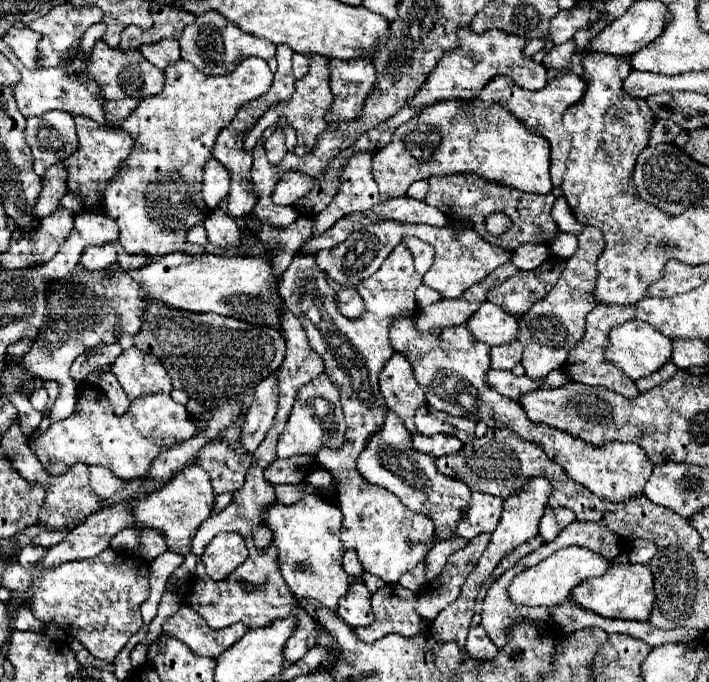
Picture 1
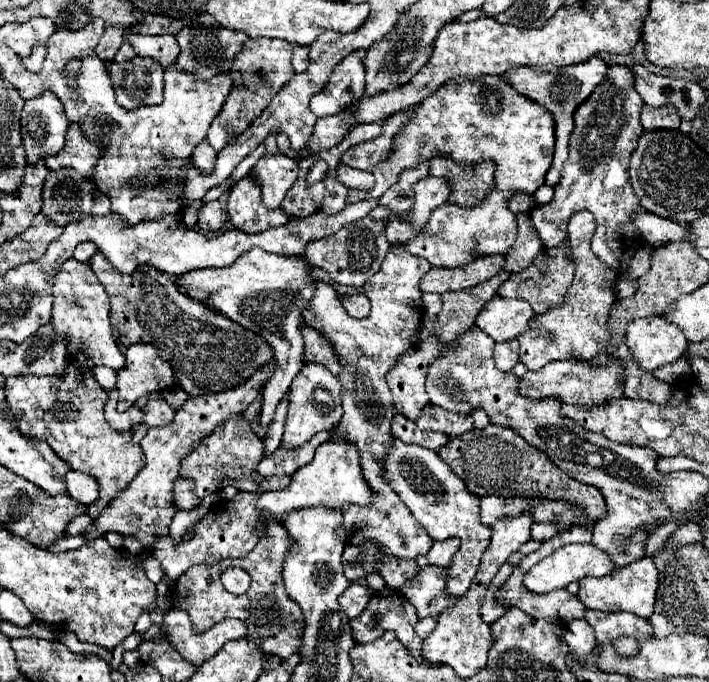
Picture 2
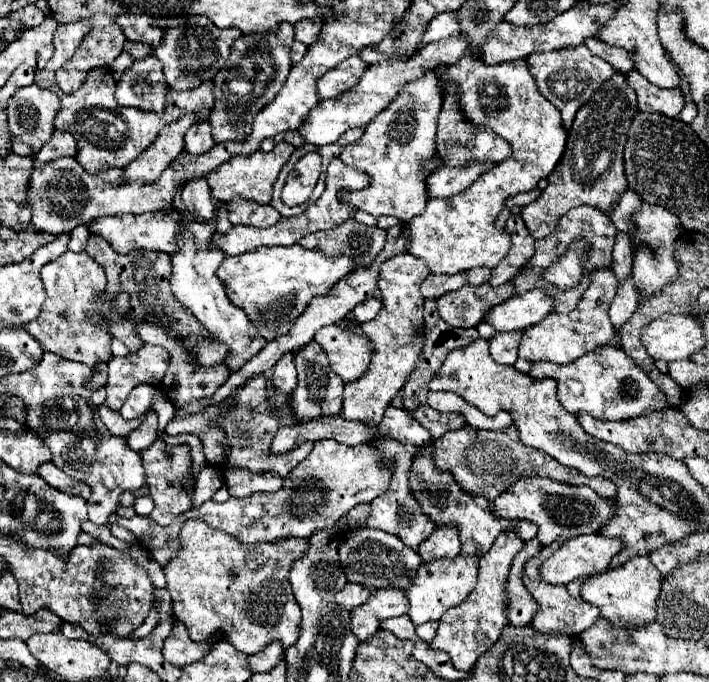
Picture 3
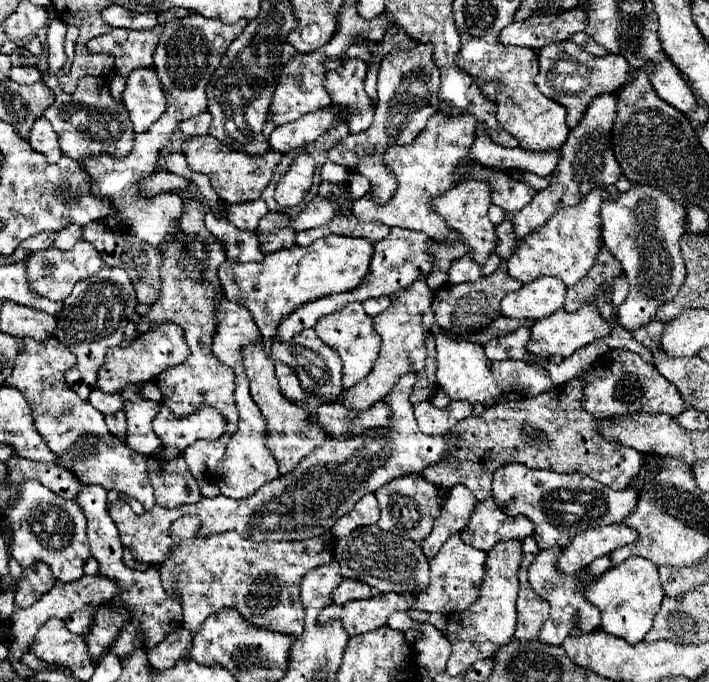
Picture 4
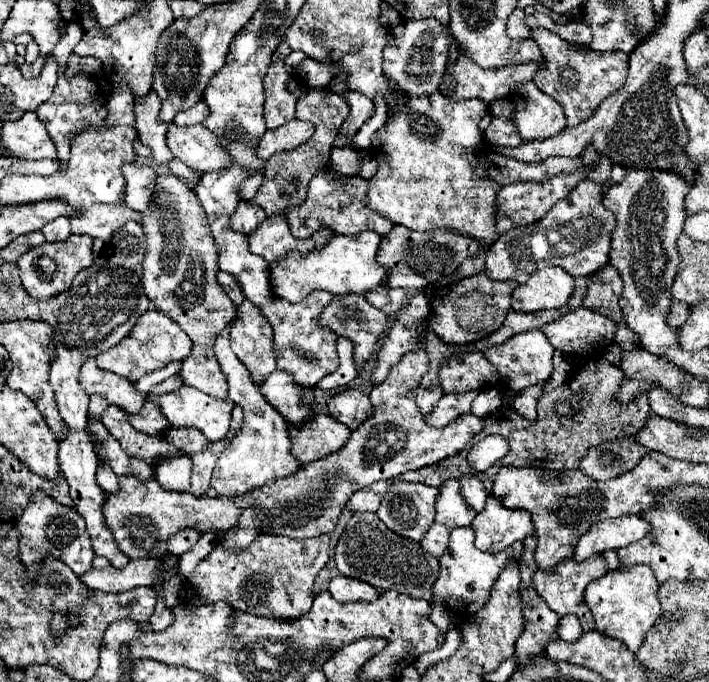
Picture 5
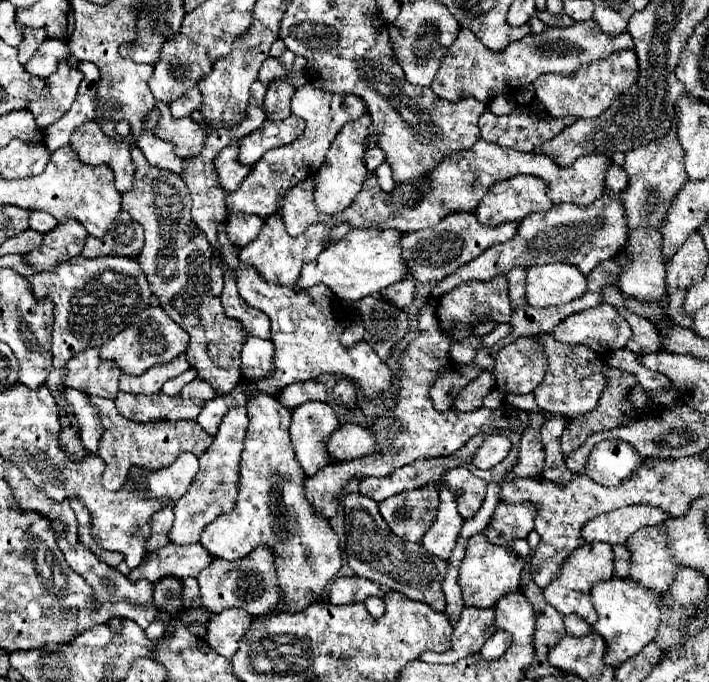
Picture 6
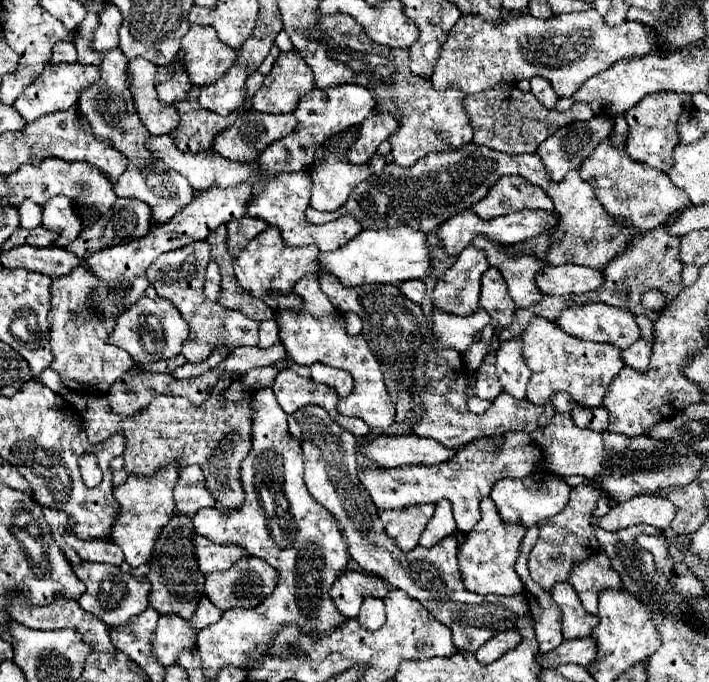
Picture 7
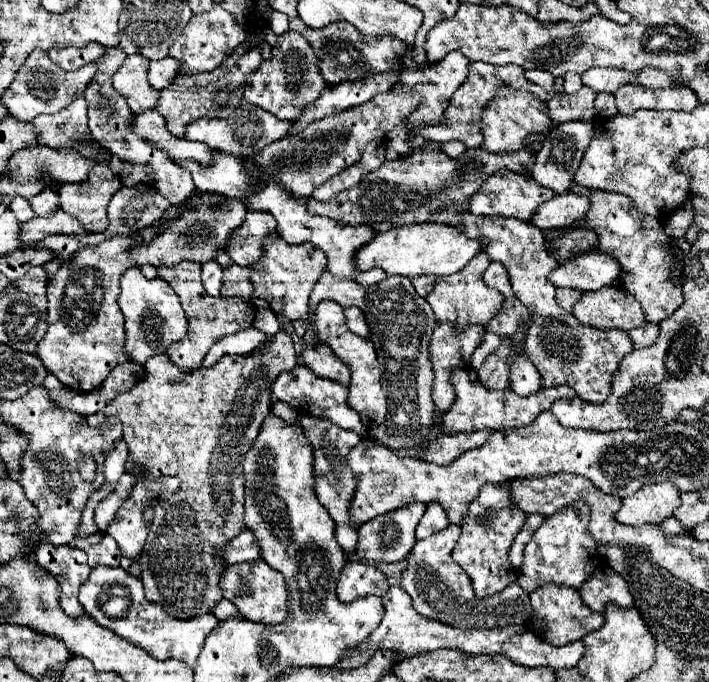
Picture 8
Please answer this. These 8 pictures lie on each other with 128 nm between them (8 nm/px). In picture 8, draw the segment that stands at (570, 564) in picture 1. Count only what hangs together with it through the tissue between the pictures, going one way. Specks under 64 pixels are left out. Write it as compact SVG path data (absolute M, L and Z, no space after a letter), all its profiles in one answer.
M670 482L648 484L644 488L640 488L636 494L622 500L622 508L616 512L616 520L620 524L630 524L630 526L634 526L634 524L660 524L668 516L672 516L678 506L680 506L680 492Z

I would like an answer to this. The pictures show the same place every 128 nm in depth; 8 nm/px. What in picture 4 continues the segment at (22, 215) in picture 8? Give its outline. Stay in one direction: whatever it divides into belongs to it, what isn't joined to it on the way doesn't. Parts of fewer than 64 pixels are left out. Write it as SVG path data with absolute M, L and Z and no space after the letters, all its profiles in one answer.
M70 224L68 228L56 232L56 238L54 238L54 246L60 248L60 250L70 250L78 240L82 238L82 228L76 226L76 224Z

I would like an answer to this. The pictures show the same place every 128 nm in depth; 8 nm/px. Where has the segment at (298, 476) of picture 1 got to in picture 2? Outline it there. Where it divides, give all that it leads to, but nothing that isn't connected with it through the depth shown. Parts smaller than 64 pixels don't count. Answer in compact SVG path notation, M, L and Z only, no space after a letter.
M320 432L316 434L310 442L306 442L302 448L296 448L296 450L284 450L284 448L278 448L272 456L264 458L260 464L258 464L258 472L262 476L280 476L280 474L286 474L286 476L292 476L296 470L300 470L304 464L310 464L316 448L326 442L328 438L332 436L332 432Z

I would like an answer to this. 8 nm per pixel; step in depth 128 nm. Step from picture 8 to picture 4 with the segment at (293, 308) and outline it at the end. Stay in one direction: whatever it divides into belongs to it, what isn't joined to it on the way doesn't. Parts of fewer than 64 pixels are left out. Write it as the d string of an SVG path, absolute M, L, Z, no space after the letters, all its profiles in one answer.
M270 212L268 216L260 220L260 226L256 232L258 232L260 248L264 254L276 252L278 248L294 246L294 232L288 226L288 220L290 220L288 216L278 212Z

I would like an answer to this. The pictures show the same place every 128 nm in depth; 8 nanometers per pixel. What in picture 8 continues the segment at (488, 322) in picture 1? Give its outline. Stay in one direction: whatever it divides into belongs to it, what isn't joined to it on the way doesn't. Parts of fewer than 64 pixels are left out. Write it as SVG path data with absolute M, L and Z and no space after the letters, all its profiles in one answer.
M586 252L548 274L548 282L556 288L574 288L580 292L596 292L612 284L620 274L620 264L602 252Z

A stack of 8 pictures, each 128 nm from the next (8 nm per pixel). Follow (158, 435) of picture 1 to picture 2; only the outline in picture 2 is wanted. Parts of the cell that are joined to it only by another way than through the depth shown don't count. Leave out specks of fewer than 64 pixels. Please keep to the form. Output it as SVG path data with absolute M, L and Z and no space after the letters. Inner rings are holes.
M70 364L66 376L14 376L6 380L6 402L18 422L22 436L46 442L72 470L86 472L100 482L100 498L88 512L98 516L144 468L144 452L132 444L132 430L116 432L104 418L108 392L92 378L90 368ZM162 396L148 398L148 402L144 406L146 406L146 426L148 428L166 426L166 424L170 424L174 420L176 408L172 408Z

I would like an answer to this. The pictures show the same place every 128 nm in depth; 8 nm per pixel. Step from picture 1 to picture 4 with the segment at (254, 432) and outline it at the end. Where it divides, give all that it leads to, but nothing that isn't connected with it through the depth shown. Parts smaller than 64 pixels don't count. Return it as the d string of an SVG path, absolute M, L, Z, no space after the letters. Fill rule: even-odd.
M326 236L302 248L282 248L266 254L262 262L236 264L226 260L218 268L218 280L228 300L248 310L296 310L306 302L328 294L348 292L362 284L372 258L372 244L360 238ZM276 362L276 378L280 382L280 390L288 400L304 400L308 398L308 392L304 392L300 388L300 382L292 368L288 368L286 364Z

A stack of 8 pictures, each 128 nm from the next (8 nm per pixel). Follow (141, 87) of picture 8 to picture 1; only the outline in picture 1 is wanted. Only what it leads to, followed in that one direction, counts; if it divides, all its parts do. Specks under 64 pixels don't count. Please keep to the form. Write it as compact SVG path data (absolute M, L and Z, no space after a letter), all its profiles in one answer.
M286 172L282 176L282 180L276 184L274 192L272 192L272 200L274 204L296 204L296 200L300 200L302 196L306 196L314 186L314 180L306 174L300 172Z

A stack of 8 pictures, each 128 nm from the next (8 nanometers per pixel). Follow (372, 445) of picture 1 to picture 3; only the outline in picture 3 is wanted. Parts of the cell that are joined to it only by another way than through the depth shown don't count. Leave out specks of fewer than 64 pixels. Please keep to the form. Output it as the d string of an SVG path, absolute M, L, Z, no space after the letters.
M424 452L414 454L412 476L408 480L410 480L412 494L416 496L416 502L420 504L422 512L436 524L436 528L440 528L444 524L444 526L454 526L458 530L464 556L486 554L492 548L498 534L508 528L516 528L518 536L524 542L536 538L536 532L538 532L536 524L532 524L528 520L498 520L498 518L494 518L488 510L488 500L484 500L484 496L468 496L468 492L464 492L452 480L452 476L448 476L448 472L440 472L440 468L436 468L432 456L424 456Z

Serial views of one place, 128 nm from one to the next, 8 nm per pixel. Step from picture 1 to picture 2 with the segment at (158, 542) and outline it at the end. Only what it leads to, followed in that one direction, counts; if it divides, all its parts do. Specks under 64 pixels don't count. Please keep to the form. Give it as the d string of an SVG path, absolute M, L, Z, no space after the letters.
M274 362L266 364L264 368L258 368L258 372L250 380L246 380L242 386L232 388L228 392L188 398L184 406L178 408L172 424L164 428L150 428L140 442L146 454L146 466L138 472L138 476L130 482L130 486L124 492L120 492L120 496L116 496L116 500L112 500L112 504L108 504L104 512L100 512L100 516L92 520L92 524L84 532L84 538L96 540L106 536L108 532L118 532L118 534L138 538L140 544L148 550L152 548L152 540L156 540L156 536L168 534L168 526L176 514L176 508L172 506L172 486L174 480L178 478L178 470L184 456L188 456L188 452L192 452L200 440L210 436L228 418L242 414L248 408L248 404L258 396L268 376L272 376L274 368L276 368Z

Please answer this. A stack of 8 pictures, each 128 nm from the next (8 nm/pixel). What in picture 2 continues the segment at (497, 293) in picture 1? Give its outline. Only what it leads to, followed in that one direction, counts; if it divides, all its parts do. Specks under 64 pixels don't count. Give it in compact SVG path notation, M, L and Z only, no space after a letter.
M564 244L560 248L544 248L542 254L532 262L532 266L528 266L524 272L510 274L510 278L498 288L498 296L526 300L534 308L534 312L540 314L564 302L564 294L572 284L572 276L574 276L574 260L570 244Z

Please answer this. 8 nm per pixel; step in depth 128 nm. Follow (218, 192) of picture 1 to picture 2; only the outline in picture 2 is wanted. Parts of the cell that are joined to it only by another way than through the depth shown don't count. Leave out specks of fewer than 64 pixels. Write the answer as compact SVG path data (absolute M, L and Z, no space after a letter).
M204 140L202 144L198 144L198 148L194 150L194 166L200 172L212 172L214 164L216 164L216 150Z

